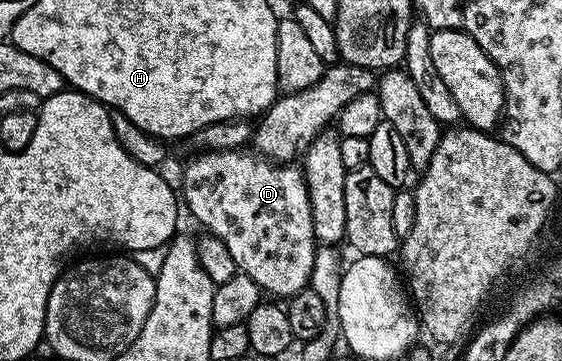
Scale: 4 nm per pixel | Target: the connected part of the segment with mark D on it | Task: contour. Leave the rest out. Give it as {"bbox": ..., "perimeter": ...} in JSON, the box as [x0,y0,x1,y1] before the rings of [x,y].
{"bbox":[179,150,319,300],"perimeter":[[[206,150],[194,153],[192,157],[179,185],[184,205],[185,202],[189,205],[199,225],[206,226],[210,235],[226,245],[238,271],[251,276],[261,291],[277,300],[288,300],[306,289],[310,285],[319,243],[313,236],[311,200],[304,173],[296,165],[270,162],[256,152]]]}

